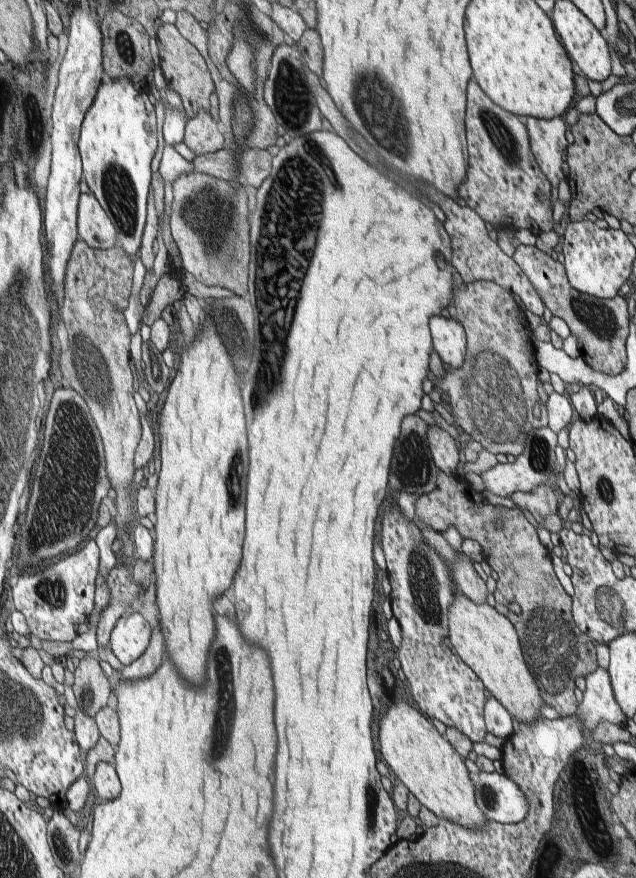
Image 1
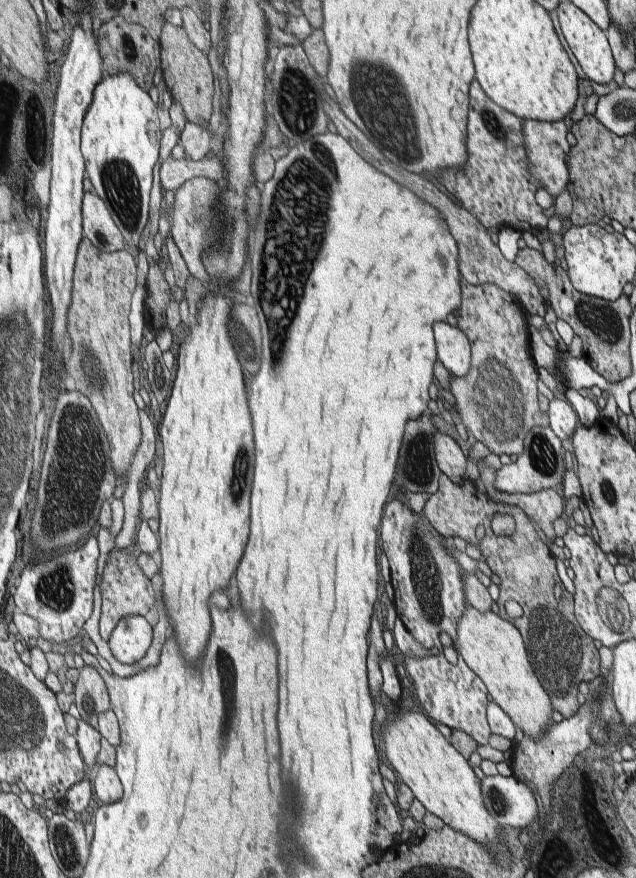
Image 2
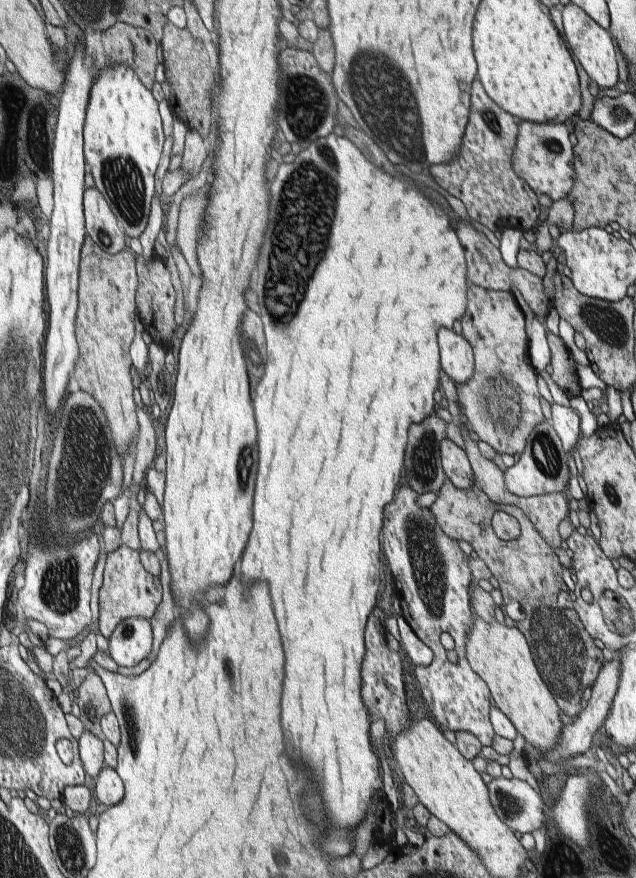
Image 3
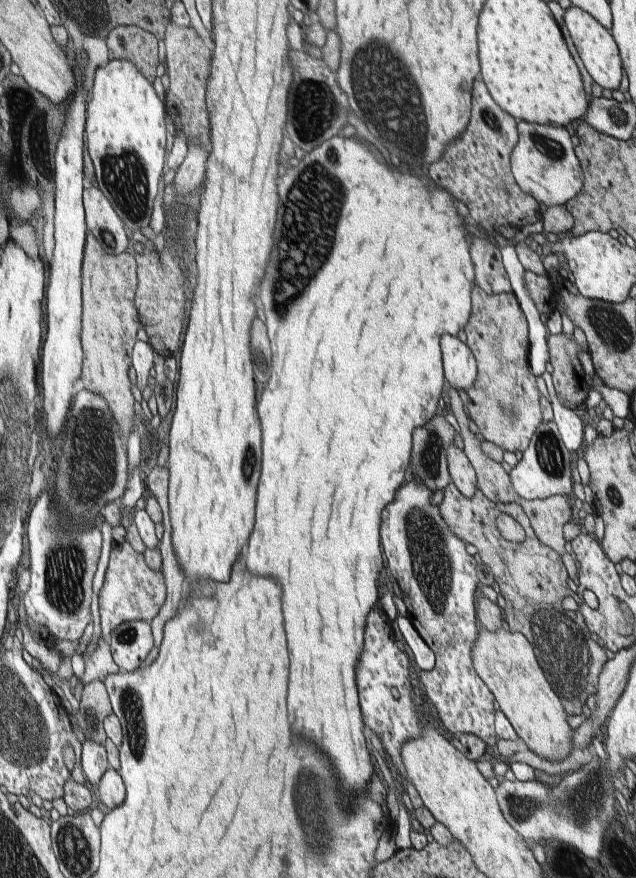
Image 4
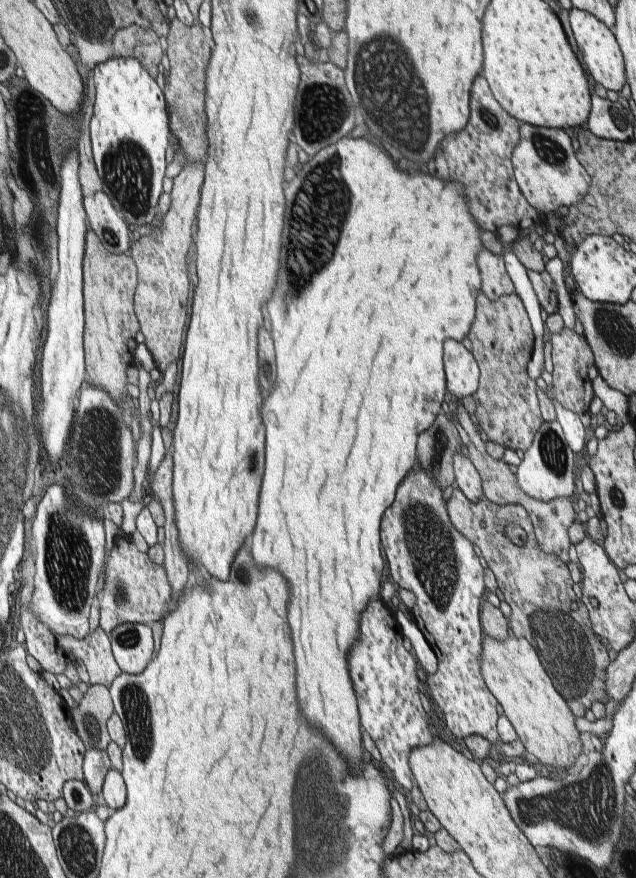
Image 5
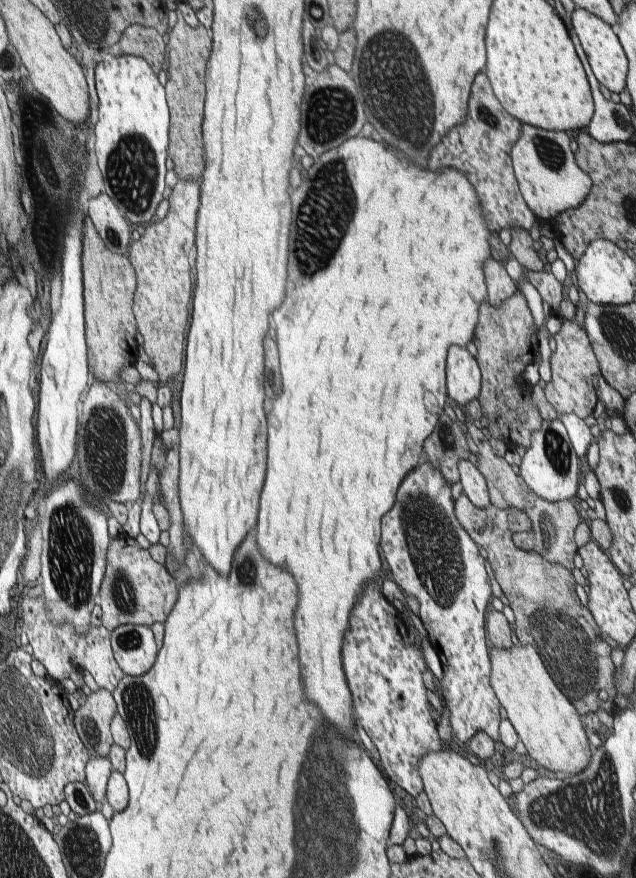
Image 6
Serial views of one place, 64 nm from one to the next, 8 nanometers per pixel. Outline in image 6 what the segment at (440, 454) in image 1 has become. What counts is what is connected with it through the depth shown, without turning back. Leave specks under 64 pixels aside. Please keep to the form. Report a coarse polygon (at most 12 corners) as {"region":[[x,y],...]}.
{"region":[[459,460],[461,490],[477,508],[489,506],[485,476]]}

